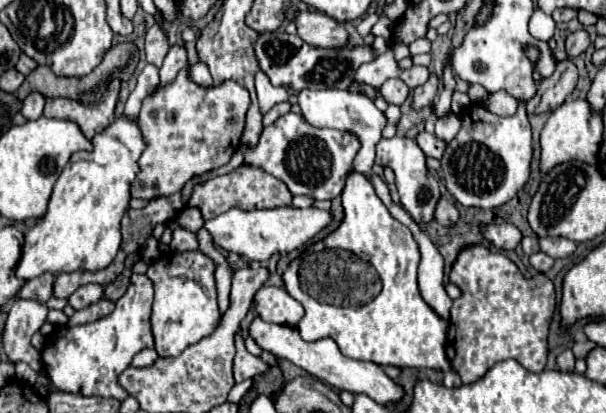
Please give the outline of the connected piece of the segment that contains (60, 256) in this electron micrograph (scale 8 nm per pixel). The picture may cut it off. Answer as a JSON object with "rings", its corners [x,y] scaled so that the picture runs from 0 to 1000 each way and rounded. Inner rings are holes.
{"rings":[[[208,281],[191,286],[172,320],[152,334],[149,368],[122,368],[102,412],[79,513],[69,538],[43,562],[36,625],[26,644],[26,668],[50,678],[73,659],[86,659],[86,634],[79,634],[79,615],[86,615],[92,659],[122,659],[135,654],[168,654],[175,649],[195,600],[198,600],[198,533],[215,494],[215,446],[228,421],[228,383],[241,344],[234,334],[228,291],[215,291]],[[63,581],[76,581],[79,596],[63,600]]]}

